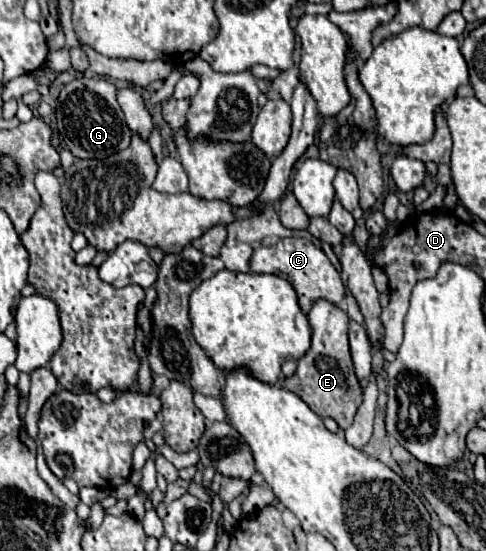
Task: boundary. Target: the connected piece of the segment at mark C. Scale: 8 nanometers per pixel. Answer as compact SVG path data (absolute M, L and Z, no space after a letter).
M284 238L284 240L278 240L274 246L256 246L252 260L250 260L250 272L252 274L276 274L288 280L298 294L298 302L304 314L310 312L312 304L318 298L324 298L332 302L334 306L340 306L346 294L346 288L342 284L338 270L330 264L330 260L320 248L316 248L310 240L304 240L304 238Z

